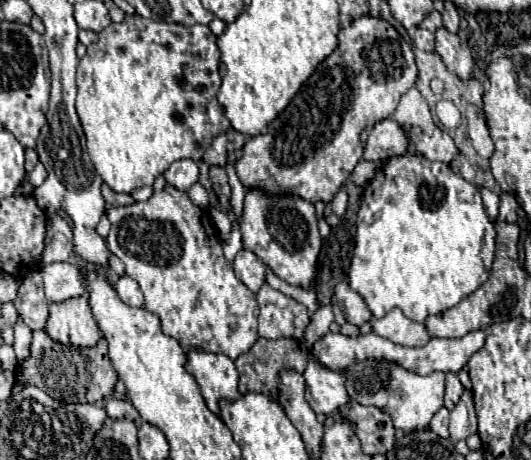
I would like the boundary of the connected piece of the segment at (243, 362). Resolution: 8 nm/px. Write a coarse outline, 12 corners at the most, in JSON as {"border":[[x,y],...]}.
{"border":[[258,338],[234,361],[242,394],[276,388],[284,368],[304,372],[300,342]]}

